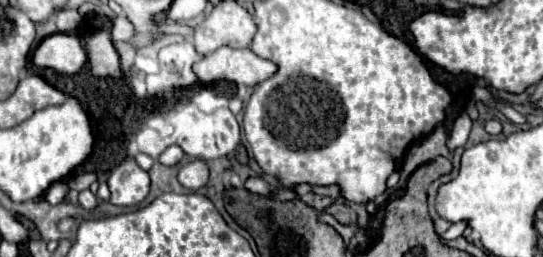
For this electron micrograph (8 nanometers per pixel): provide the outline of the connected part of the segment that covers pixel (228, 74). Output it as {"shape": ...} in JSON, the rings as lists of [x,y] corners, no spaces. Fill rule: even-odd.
{"shape":[[[222,46],[216,52],[204,56],[200,62],[196,62],[192,70],[202,84],[228,80],[236,84],[256,86],[258,82],[274,74],[276,66],[270,60],[256,56],[250,48],[234,50],[234,48]]]}

